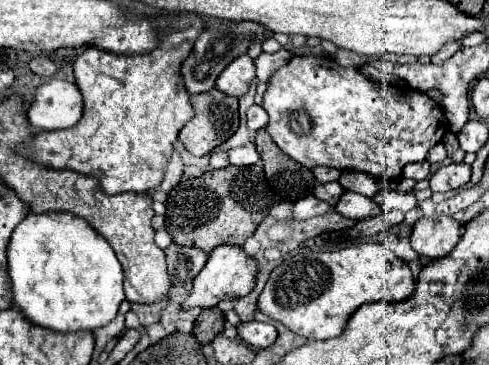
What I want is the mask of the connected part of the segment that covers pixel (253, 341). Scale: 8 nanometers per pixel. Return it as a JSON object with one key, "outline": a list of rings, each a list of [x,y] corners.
{"outline":[[[258,320],[240,322],[236,326],[236,330],[238,330],[238,338],[242,342],[246,342],[250,346],[256,346],[256,348],[268,348],[278,338],[278,332],[276,332],[276,328],[272,324],[258,322]]]}

